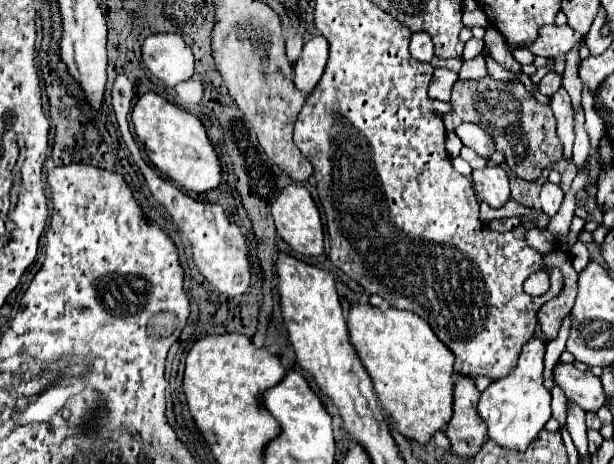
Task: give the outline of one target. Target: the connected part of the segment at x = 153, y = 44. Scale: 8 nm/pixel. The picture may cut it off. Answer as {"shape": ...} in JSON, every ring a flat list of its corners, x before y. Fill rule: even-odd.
{"shape":[[155,33,143,41,147,69,167,87,175,87,193,75,193,53,175,33]]}

